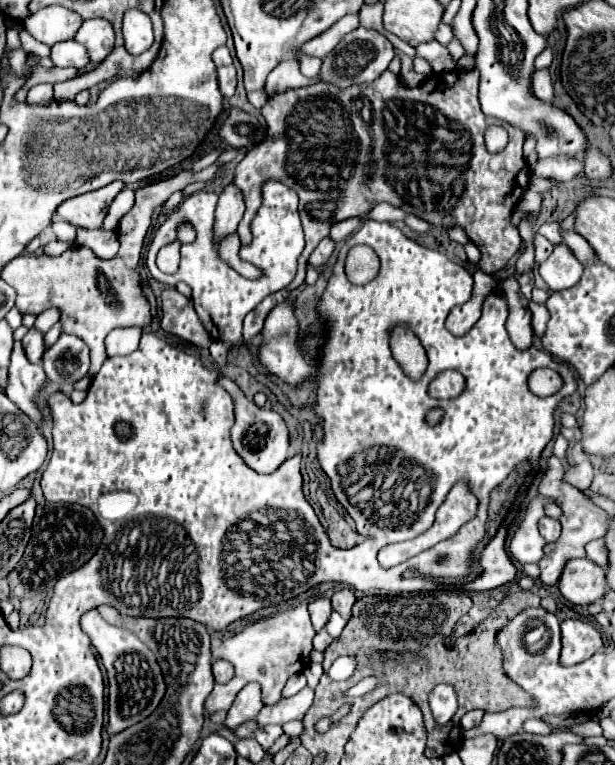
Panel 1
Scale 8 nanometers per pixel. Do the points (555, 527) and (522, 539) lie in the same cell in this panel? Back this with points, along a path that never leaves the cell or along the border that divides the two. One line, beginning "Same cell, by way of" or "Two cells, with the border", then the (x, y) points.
Two cells, with the border (546, 516), (539, 520), (538, 527), (541, 536), (543, 536), (543, 538), (548, 543)

